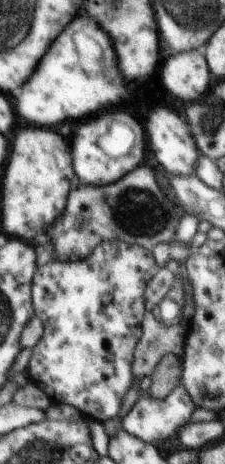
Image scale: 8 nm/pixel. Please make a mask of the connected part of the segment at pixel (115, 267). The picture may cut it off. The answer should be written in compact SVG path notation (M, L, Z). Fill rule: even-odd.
M113 239L111 241L104 240L100 242L87 258L77 261L59 262L59 260L50 260L47 264L43 264L41 268L37 268L35 276L33 276L33 284L31 285L32 302L34 308L34 316L37 316L43 323L44 332L38 343L32 348L32 356L28 364L29 381L35 383L51 400L51 404L65 404L65 406L73 406L73 410L80 410L81 414L88 415L93 422L105 422L114 418L123 406L123 398L129 390L133 390L133 355L135 347L141 338L141 322L145 316L144 293L147 287L147 282L157 274L160 266L157 264L155 257L151 250L137 246L137 244L130 245L123 240ZM103 296L111 296L111 302L103 304Z

